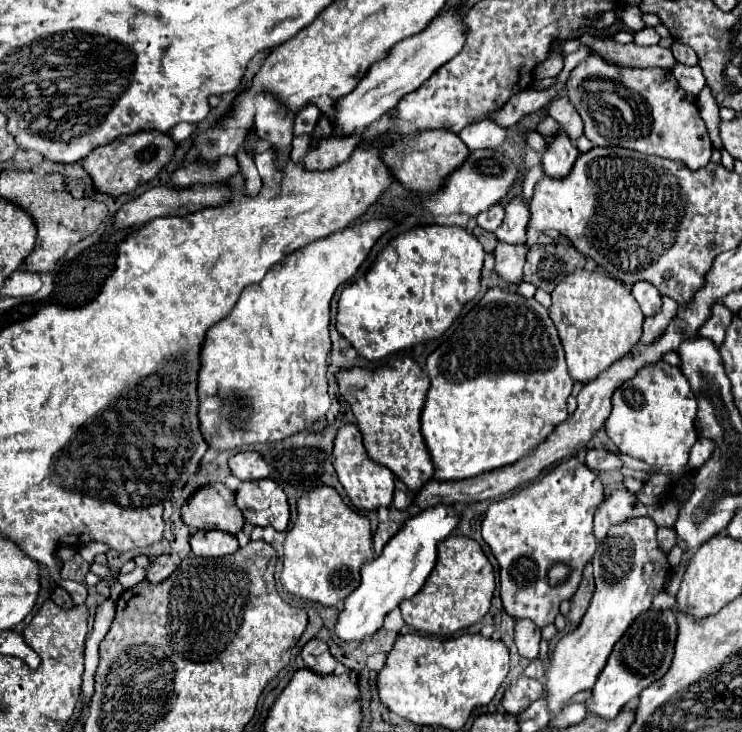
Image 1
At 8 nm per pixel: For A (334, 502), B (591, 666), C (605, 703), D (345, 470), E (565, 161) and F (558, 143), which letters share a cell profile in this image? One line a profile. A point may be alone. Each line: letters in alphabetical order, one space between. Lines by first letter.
A
B
C
D
E F

